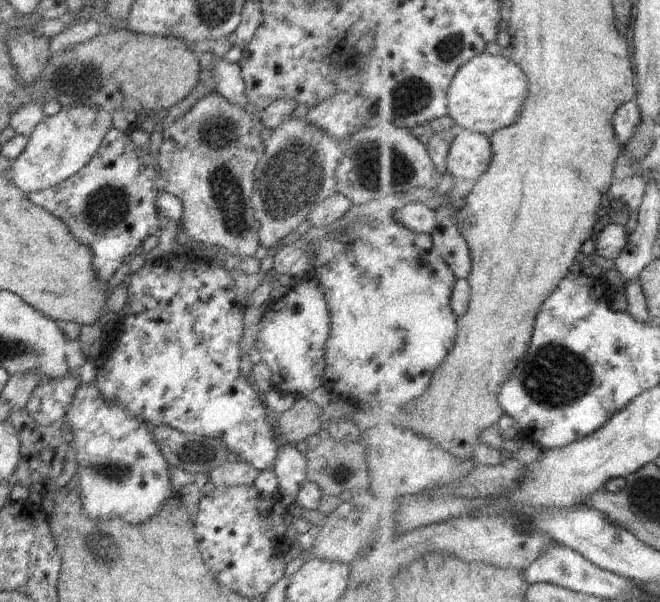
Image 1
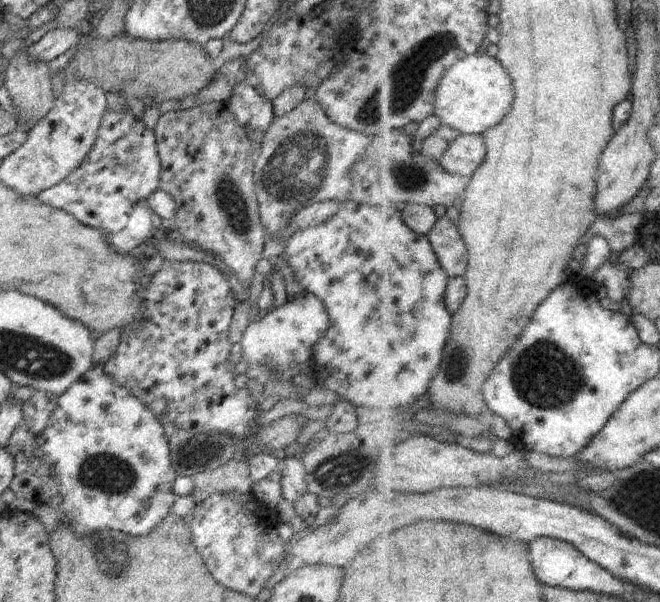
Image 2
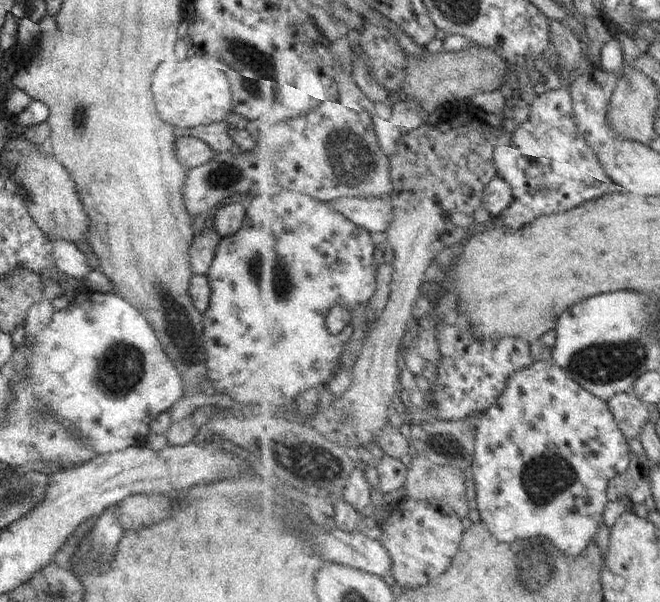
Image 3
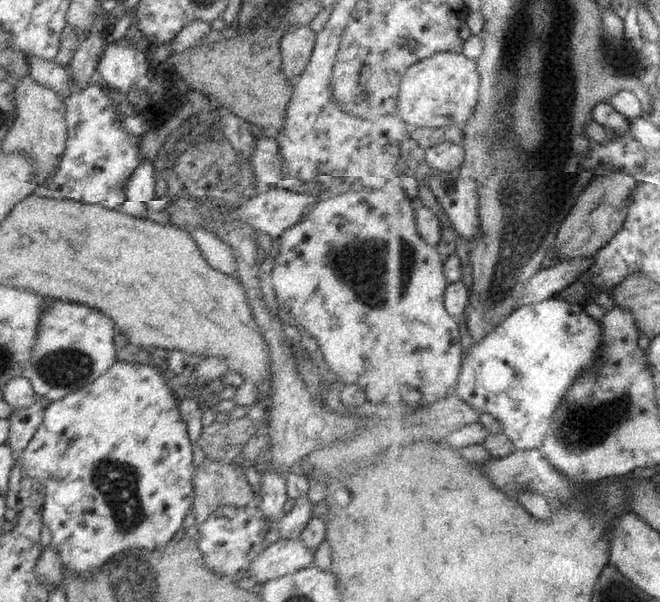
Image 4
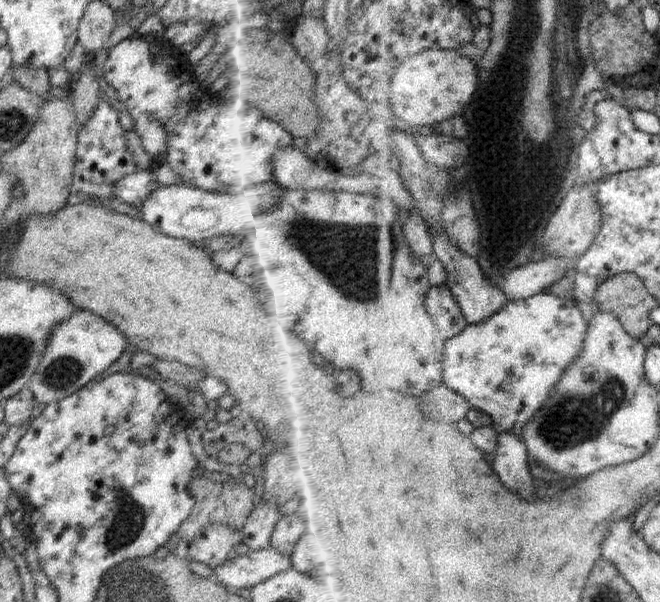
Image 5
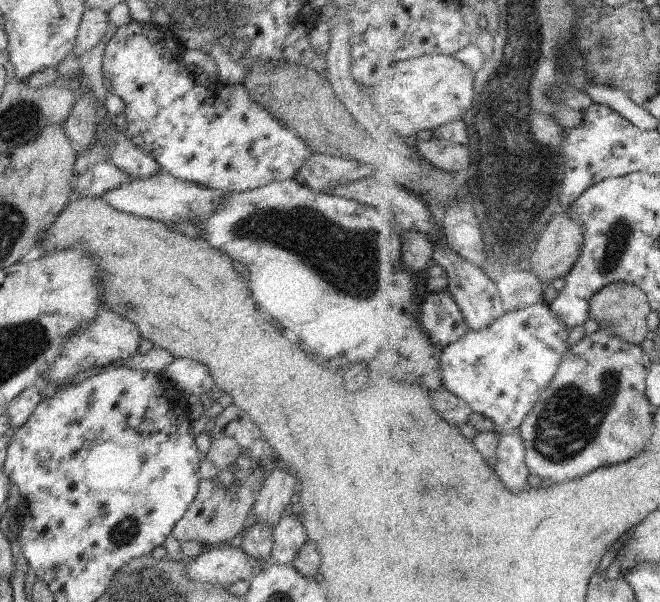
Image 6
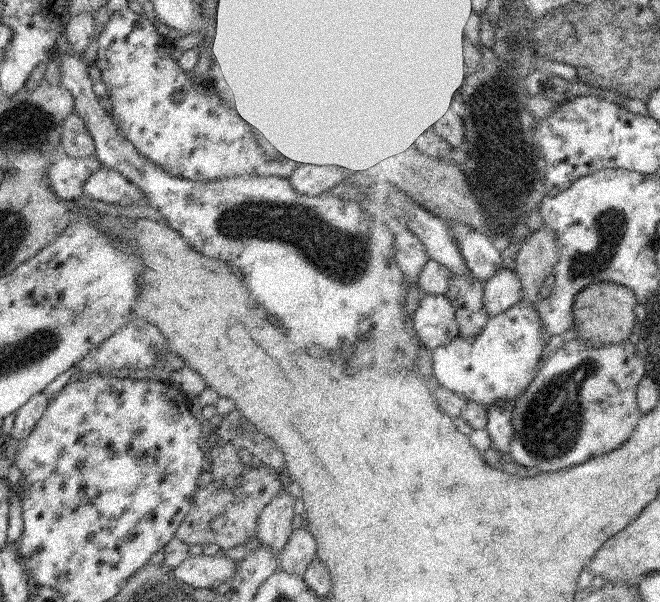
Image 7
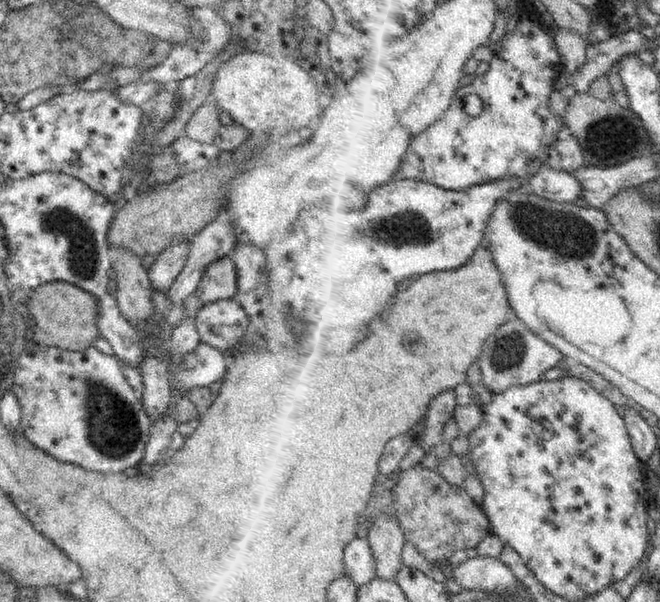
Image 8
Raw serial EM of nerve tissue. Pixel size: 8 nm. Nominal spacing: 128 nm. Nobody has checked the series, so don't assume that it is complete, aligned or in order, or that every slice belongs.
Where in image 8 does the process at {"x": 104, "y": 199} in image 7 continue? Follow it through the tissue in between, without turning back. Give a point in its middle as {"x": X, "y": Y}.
{"x": 557, "y": 186}

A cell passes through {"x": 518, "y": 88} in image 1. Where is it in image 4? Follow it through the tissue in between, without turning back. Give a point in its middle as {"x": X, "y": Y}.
{"x": 443, "y": 91}

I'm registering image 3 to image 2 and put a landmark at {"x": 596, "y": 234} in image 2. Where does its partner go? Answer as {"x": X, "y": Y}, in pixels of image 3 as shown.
{"x": 55, "y": 231}

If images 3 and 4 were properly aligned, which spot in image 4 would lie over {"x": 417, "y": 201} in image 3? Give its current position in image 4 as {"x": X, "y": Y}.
{"x": 243, "y": 204}

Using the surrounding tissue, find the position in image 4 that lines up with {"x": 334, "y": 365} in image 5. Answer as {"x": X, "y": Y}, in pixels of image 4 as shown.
{"x": 344, "y": 370}

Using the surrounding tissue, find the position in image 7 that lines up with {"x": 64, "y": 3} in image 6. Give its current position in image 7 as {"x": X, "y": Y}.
{"x": 58, "y": 0}

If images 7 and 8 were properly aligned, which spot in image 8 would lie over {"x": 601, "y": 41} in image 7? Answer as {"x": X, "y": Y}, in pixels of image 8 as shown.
{"x": 53, "y": 41}

